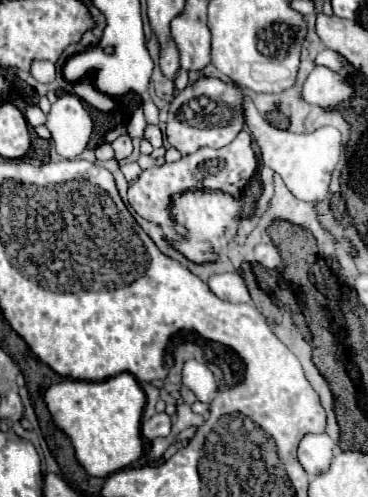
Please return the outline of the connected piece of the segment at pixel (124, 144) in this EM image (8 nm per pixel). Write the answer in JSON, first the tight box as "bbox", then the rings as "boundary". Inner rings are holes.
{"bbox":[111,135,133,161],"boundary":[[[121,135],[117,137],[113,143],[111,143],[113,151],[115,151],[115,159],[121,161],[125,157],[129,157],[133,151],[132,139],[129,139],[129,135]]]}

